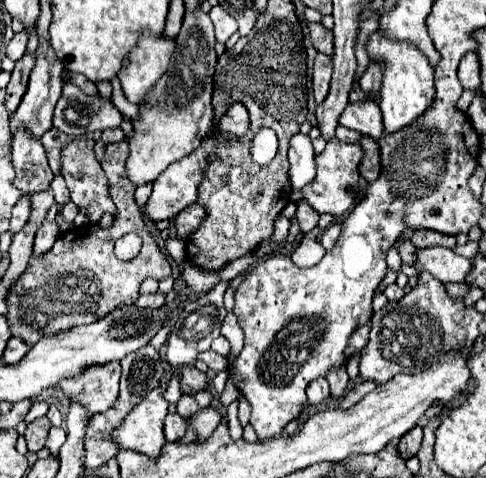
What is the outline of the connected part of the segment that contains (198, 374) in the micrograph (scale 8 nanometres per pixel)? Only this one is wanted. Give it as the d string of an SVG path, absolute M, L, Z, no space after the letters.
M185 366L179 370L181 374L181 386L183 386L183 392L201 392L207 388L209 384L209 376L201 370L197 370L195 366Z

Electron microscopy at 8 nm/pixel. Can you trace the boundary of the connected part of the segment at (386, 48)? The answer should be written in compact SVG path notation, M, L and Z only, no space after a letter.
M379 30L369 36L365 48L369 56L373 56L373 60L381 60L385 64L383 84L379 92L385 134L399 132L401 128L407 128L413 120L417 120L421 112L429 108L429 104L433 104L433 68L417 48L413 48L411 44L385 40Z

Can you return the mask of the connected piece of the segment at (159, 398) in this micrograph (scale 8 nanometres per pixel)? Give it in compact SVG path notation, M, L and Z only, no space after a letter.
M167 384L151 390L141 404L129 412L129 416L123 420L123 424L113 432L113 438L117 440L119 448L131 448L135 452L147 454L151 458L161 454L161 448L165 446L165 416L169 402L163 398Z

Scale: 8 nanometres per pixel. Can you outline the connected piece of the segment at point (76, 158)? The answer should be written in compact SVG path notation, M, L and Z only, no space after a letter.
M79 138L79 140L69 142L63 148L61 160L63 160L63 178L67 182L67 188L71 190L71 200L79 208L85 206L89 210L89 220L99 222L103 212L109 212L115 216L115 204L111 200L111 194L109 194L109 180L107 180L101 164L95 160L93 140L91 138Z

